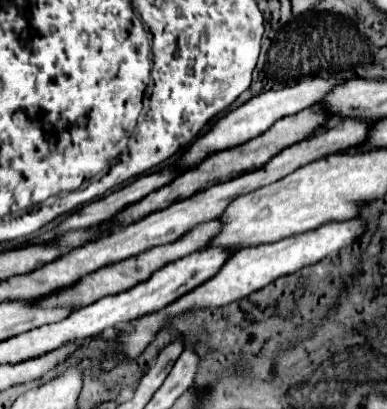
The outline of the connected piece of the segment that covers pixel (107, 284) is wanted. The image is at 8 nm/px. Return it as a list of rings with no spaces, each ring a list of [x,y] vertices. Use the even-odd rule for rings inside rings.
[[[220,217],[210,219],[210,221],[204,221],[204,223],[196,225],[194,229],[190,229],[188,233],[184,233],[180,239],[176,239],[176,241],[172,241],[172,243],[164,243],[164,245],[152,247],[152,249],[148,249],[148,251],[144,251],[144,253],[140,253],[140,255],[122,259],[122,261],[118,261],[118,263],[104,265],[104,267],[92,271],[90,275],[80,277],[80,279],[78,279],[76,283],[72,283],[70,287],[62,287],[62,289],[58,289],[58,291],[54,291],[54,293],[44,295],[42,299],[36,299],[34,305],[36,305],[36,307],[44,307],[44,309],[62,307],[62,309],[76,311],[76,309],[82,309],[82,307],[86,307],[86,305],[90,305],[90,303],[102,299],[102,297],[118,295],[118,293],[122,293],[122,291],[128,291],[128,289],[132,289],[134,285],[144,283],[146,279],[150,279],[152,273],[156,273],[158,269],[162,269],[166,263],[172,263],[172,261],[182,259],[182,257],[186,257],[186,255],[192,255],[192,253],[196,253],[196,251],[200,251],[200,249],[206,249],[206,247],[212,243],[212,239],[220,233],[222,225],[224,225],[224,223],[222,223]]]

